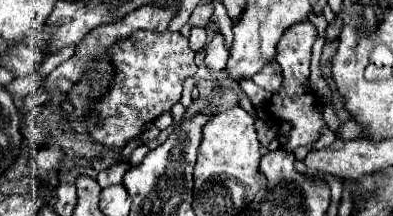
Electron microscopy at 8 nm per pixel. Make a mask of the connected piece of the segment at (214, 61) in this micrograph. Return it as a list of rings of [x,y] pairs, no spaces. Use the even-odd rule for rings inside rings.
[[[218,33],[206,47],[206,67],[210,71],[222,71],[228,61],[228,51],[224,47],[224,37]]]

